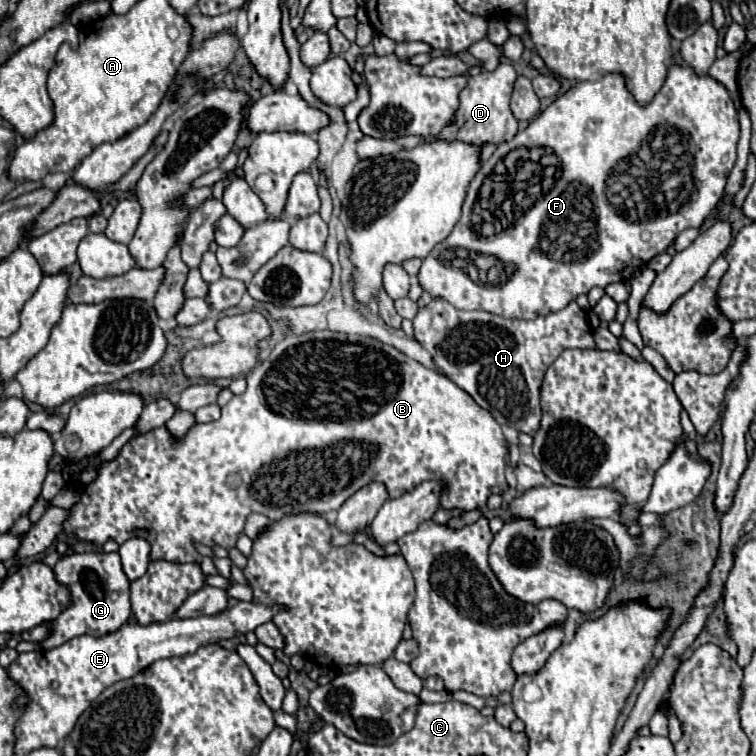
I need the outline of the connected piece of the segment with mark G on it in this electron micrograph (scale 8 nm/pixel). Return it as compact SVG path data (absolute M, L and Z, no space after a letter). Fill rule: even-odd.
M82 552L66 556L54 566L54 574L60 584L66 584L70 588L72 606L64 610L54 622L50 622L52 636L42 642L44 648L56 648L82 634L104 636L128 622L132 614L128 592L130 580L126 580L126 574L122 572L118 552Z

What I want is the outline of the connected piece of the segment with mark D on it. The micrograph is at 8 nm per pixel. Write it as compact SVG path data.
M500 64L494 72L482 72L478 76L472 76L468 86L460 92L460 108L454 120L442 130L438 138L464 140L478 146L512 140L518 132L518 120L510 110L510 94L512 94L514 80L516 80L516 70L512 68L512 64Z

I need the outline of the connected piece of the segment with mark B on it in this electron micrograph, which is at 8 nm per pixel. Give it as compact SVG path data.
M330 330L322 332L308 332L300 336L286 336L282 342L278 342L270 356L256 364L256 368L246 376L248 388L244 394L234 396L224 408L222 416L216 422L208 424L194 424L192 430L186 434L182 442L174 442L168 430L156 428L148 434L142 434L138 438L132 438L124 444L124 448L118 452L118 456L110 462L100 464L98 468L92 466L90 460L80 460L80 464L86 470L98 470L96 482L88 486L78 486L80 502L70 508L72 516L64 522L64 534L76 536L80 540L88 540L92 544L104 544L108 538L122 544L128 538L140 536L150 542L152 560L172 560L172 562L194 562L198 560L198 552L194 548L194 542L202 542L206 546L220 544L222 548L232 548L238 540L238 536L244 530L244 522L248 514L260 512L268 516L270 520L280 520L284 514L298 514L298 512L318 512L318 514L330 514L338 510L344 500L348 500L354 492L360 490L360 486L366 486L368 482L382 482L386 484L390 498L398 498L406 494L408 490L416 488L424 480L440 480L446 484L446 494L442 496L442 508L462 508L462 510L484 510L486 500L490 494L502 494L508 488L506 482L506 456L508 456L508 444L502 436L500 424L492 418L492 414L484 408L480 408L470 394L466 394L462 388L458 388L450 378L424 368L416 360L406 358L402 352L398 352L394 346L382 344L380 340L374 340L370 336L346 336Z

